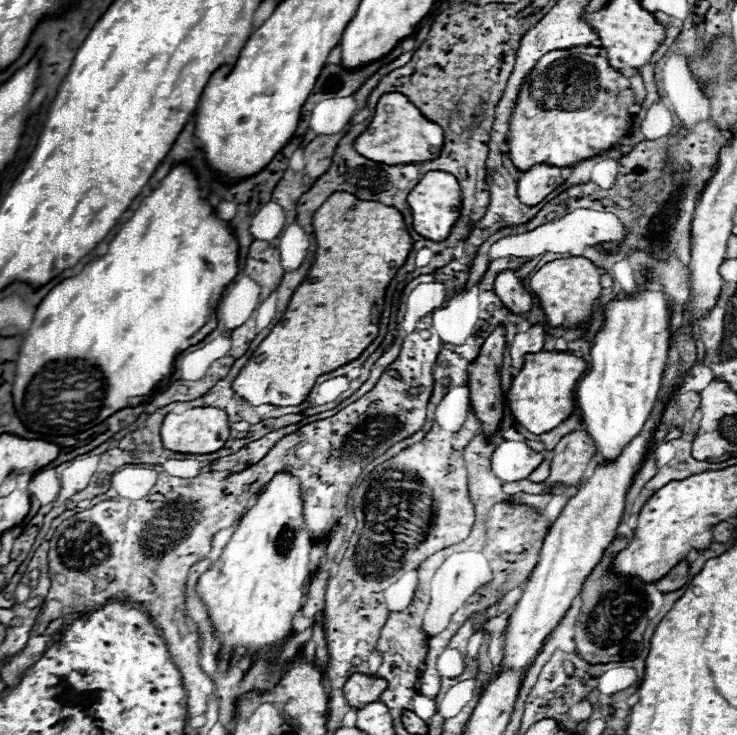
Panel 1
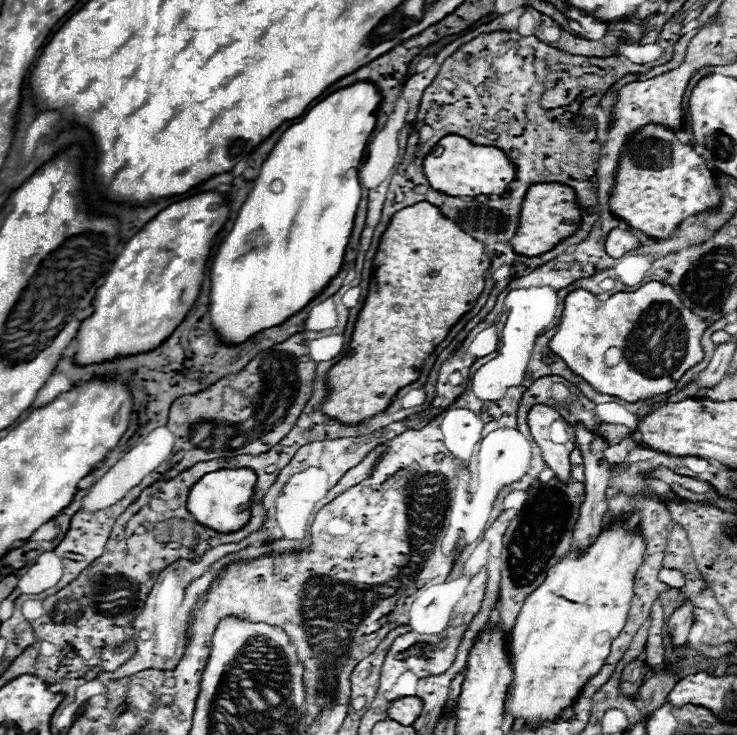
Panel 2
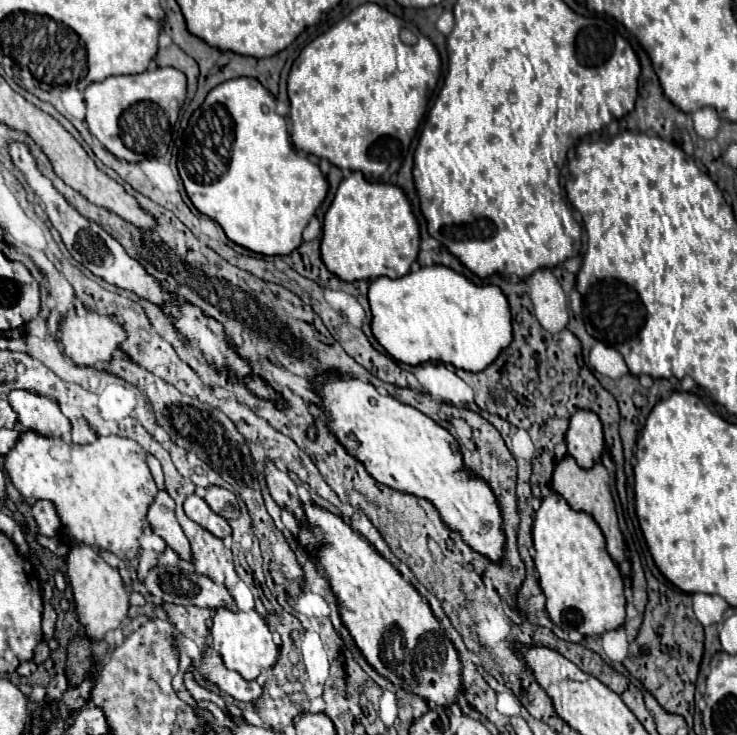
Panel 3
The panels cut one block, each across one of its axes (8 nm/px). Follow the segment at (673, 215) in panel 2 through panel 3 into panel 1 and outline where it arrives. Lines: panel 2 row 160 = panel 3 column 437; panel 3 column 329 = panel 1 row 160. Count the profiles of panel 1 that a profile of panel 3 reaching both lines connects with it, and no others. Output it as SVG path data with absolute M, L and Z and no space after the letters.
M574 46L566 50L546 52L520 86L506 136L506 144L510 148L508 156L518 170L528 170L534 164L568 168L580 160L594 158L606 152L624 136L628 136L634 110L636 102L634 92L630 90L630 82L626 80L626 76L622 76L608 64L606 52L602 48Z

